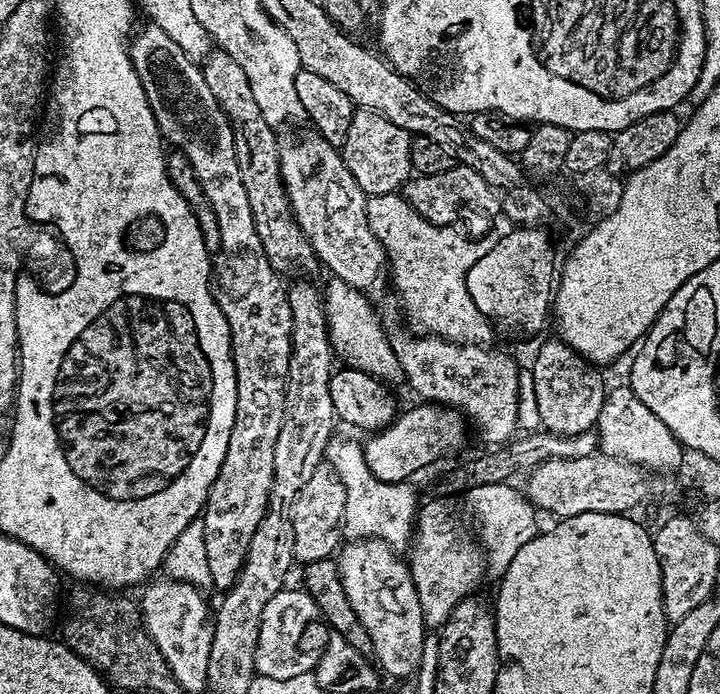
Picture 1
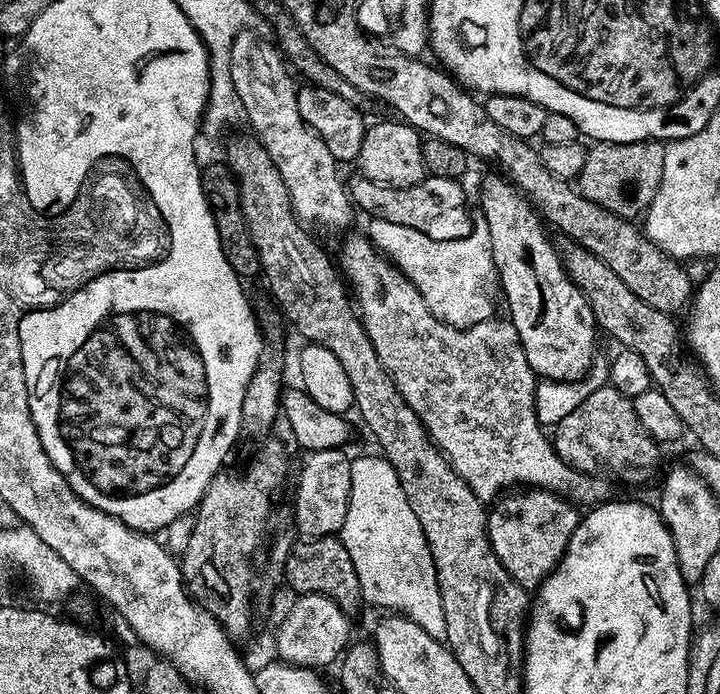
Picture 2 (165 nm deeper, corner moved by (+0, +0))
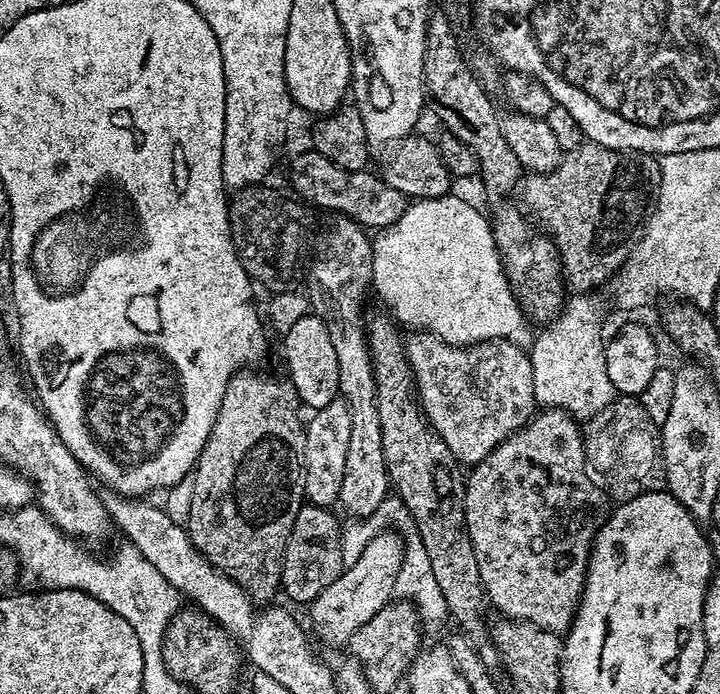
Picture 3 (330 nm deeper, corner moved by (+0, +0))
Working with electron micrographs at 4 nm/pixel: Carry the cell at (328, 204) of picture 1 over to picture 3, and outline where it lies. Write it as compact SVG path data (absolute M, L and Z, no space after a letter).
M416 330L405 339L404 349L408 365L412 368L412 379L416 385L416 398L420 401L420 409L424 411L428 425L438 434L438 438L442 438L442 442L446 442L446 446L450 446L450 450L456 455L461 465L475 466L478 462L482 462L482 458L486 458L486 454L490 454L490 450L497 448L502 441L510 438L510 434L514 434L524 427L537 411L538 405L534 398L534 378L532 377L532 358L519 344L512 344L509 340L483 340L481 344L469 344L466 348L459 348L456 344L438 338L432 332Z

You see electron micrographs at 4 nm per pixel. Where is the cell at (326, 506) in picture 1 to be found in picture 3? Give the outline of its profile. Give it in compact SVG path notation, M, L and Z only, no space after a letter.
M334 398L311 413L304 430L304 498L307 503L332 508L339 501L342 474L346 474L346 446L350 442L350 410L343 398Z

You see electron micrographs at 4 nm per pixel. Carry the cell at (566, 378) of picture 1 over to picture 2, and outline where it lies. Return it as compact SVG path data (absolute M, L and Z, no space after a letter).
M494 174L486 177L480 184L479 215L490 230L492 266L498 277L498 288L504 291L504 296L508 299L507 315L518 330L526 362L530 362L537 377L546 380L583 380L584 375L592 368L592 361L598 356L596 319L582 290L578 290L578 286L568 277L557 245L554 240L552 244L551 238L548 237L549 229L540 213L512 181L503 175Z

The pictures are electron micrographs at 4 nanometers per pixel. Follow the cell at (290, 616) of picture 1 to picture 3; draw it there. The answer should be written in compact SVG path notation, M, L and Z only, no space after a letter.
M395 531L378 533L357 560L347 565L344 573L334 578L334 582L330 582L330 586L326 586L326 590L322 590L322 594L312 601L310 611L317 630L328 640L341 646L347 645L354 630L370 622L370 618L374 618L374 614L378 614L378 610L382 610L382 606L393 599L403 557L404 541Z

